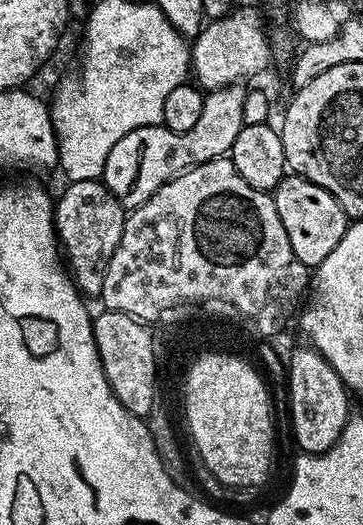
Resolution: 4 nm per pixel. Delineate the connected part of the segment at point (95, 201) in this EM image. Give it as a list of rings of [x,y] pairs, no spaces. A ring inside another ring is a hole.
[[[99,179],[92,181],[76,181],[66,184],[64,192],[56,198],[54,208],[54,233],[58,235],[61,253],[64,255],[64,265],[74,279],[75,286],[83,295],[101,295],[104,288],[104,272],[108,272],[108,264],[120,244],[120,236],[124,236],[124,224],[128,217],[127,207],[112,196],[109,188]]]

